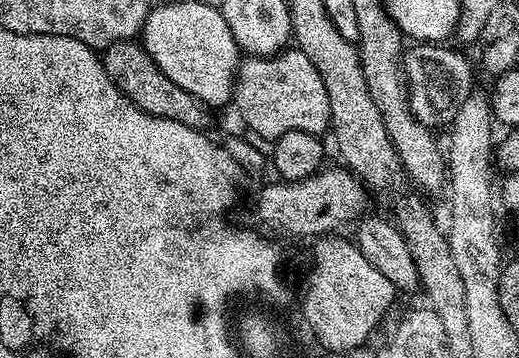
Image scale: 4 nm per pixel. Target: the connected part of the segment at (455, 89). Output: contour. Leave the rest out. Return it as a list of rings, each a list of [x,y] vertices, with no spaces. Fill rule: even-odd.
[[[413,43],[404,50],[401,58],[403,80],[407,86],[409,95],[409,112],[419,123],[430,127],[448,126],[450,119],[455,115],[457,108],[470,99],[469,92],[473,89],[473,65],[456,48],[444,49],[446,46],[441,43]]]

